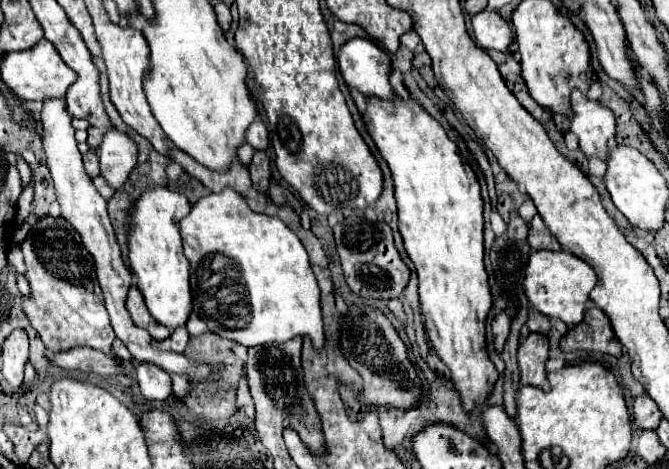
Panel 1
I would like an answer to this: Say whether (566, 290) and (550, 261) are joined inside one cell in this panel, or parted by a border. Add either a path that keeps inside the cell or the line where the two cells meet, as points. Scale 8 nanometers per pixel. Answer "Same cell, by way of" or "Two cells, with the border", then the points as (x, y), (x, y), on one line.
Same cell, by way of (565, 277)

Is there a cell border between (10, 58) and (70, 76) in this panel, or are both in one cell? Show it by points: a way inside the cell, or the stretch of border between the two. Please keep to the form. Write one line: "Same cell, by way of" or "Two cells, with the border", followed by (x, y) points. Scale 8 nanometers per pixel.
Same cell, by way of (40, 82)

